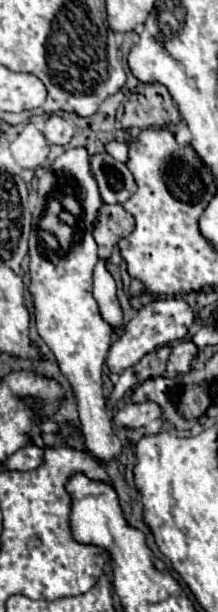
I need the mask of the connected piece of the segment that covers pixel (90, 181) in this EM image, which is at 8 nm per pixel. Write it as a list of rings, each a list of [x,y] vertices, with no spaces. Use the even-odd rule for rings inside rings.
[[[73,147],[61,153],[51,165],[53,171],[65,171],[63,173],[65,181],[75,179],[79,185],[77,195],[81,197],[81,205],[83,205],[85,235],[79,241],[75,241],[69,251],[63,251],[63,249],[53,251],[47,245],[45,247],[29,245],[29,293],[35,309],[37,333],[53,351],[61,367],[61,373],[67,377],[73,389],[87,447],[101,461],[111,461],[121,453],[121,441],[115,437],[111,429],[111,415],[109,415],[107,399],[103,397],[101,371],[103,371],[105,357],[109,353],[113,327],[101,317],[99,307],[91,293],[93,291],[91,275],[97,263],[97,243],[93,239],[95,215],[99,213],[103,199],[99,199],[99,189],[97,189],[95,177],[91,175],[91,167],[87,163],[89,157],[91,155],[87,153],[85,147]]]

